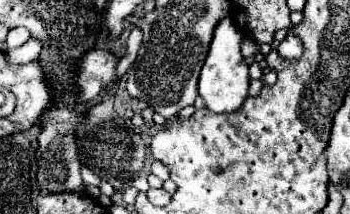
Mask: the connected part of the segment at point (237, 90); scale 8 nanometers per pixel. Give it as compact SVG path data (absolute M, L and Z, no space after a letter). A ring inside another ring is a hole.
M225 16L219 20L213 40L209 44L207 60L201 68L199 76L199 94L203 96L207 108L211 112L233 112L243 104L247 98L247 88L249 88L249 66L245 58L241 56L241 46L239 42L243 40L243 32L239 26L235 26L231 16Z

